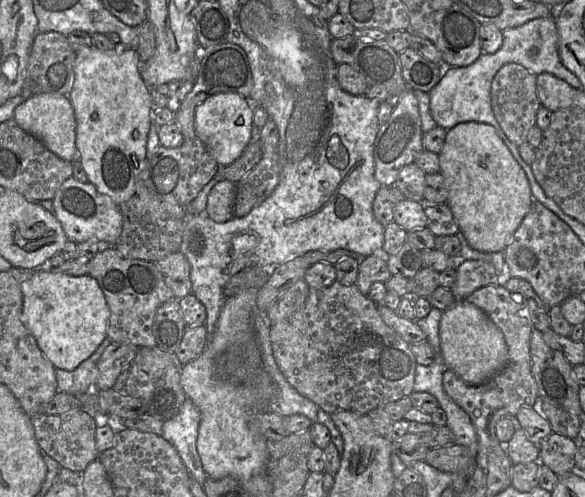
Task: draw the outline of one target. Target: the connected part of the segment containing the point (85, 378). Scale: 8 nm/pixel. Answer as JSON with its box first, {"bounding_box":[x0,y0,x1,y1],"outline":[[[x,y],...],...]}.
{"bounding_box":[55,338,111,395],"outline":[[[105,338],[96,351],[73,371],[57,368],[55,372],[59,392],[65,392],[70,395],[79,395],[89,391],[95,391],[98,377],[97,362],[104,350],[111,343],[110,339]]]}

